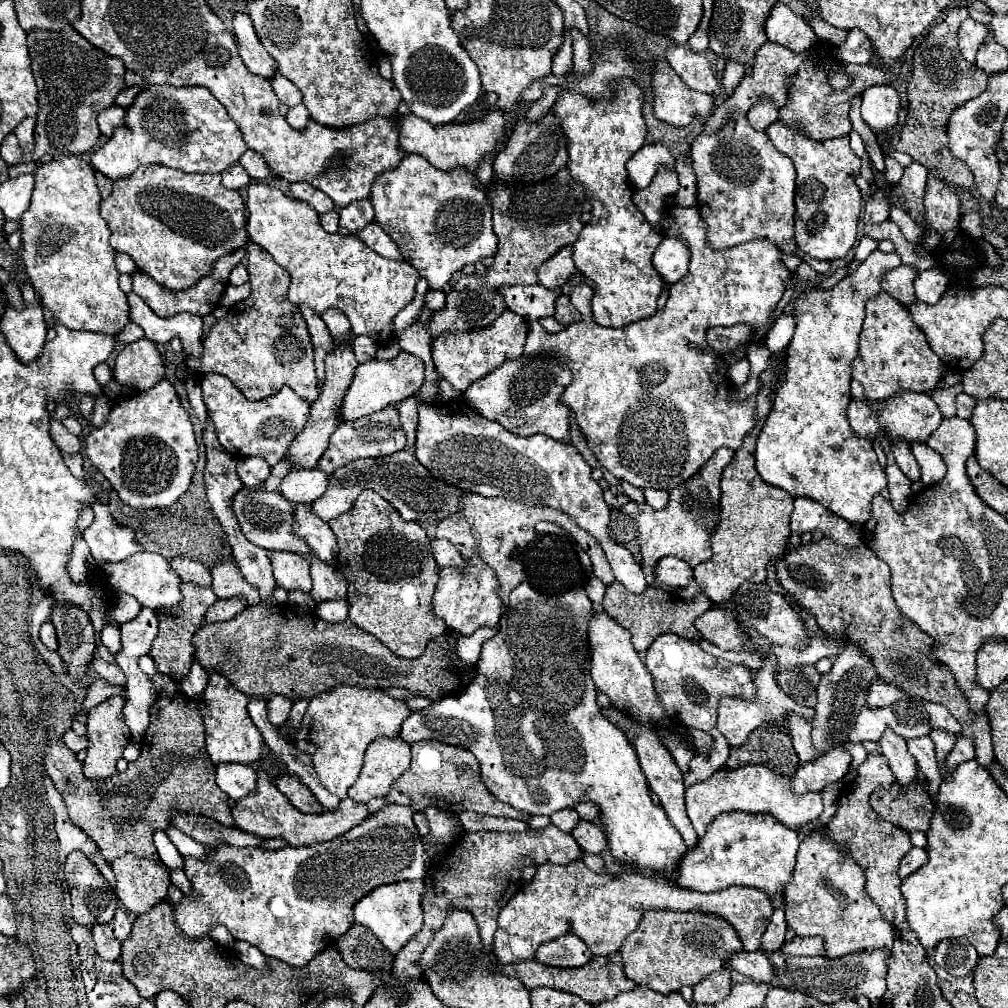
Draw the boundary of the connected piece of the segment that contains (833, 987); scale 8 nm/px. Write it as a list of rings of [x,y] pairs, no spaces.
[[[873,950],[873,952],[861,952],[861,954],[849,954],[843,958],[805,958],[805,956],[787,956],[783,952],[765,952],[773,970],[775,978],[779,980],[777,984],[795,990],[795,992],[805,992],[807,996],[817,998],[823,1004],[833,1004],[843,998],[855,998],[859,994],[867,996],[871,1006],[877,1006],[885,994],[885,976],[887,976],[887,960],[889,952],[887,950]]]

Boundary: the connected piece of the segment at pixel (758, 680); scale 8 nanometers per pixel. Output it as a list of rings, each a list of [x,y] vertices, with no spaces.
[[[749,646],[747,648],[751,654],[759,656],[763,666],[757,668],[757,670],[751,670],[751,678],[753,678],[753,684],[757,688],[757,694],[755,698],[749,698],[749,700],[743,700],[743,698],[721,698],[719,700],[719,716],[717,716],[717,728],[721,734],[725,734],[725,738],[729,740],[731,746],[741,746],[747,736],[763,726],[763,724],[773,724],[773,726],[783,726],[785,724],[785,716],[787,712],[797,712],[801,714],[807,721],[811,722],[815,715],[814,708],[807,708],[803,706],[797,706],[793,700],[789,700],[789,696],[779,688],[777,680],[775,680],[775,674],[777,674],[777,658],[773,658],[771,652],[767,650],[761,650],[761,648],[753,648]]]

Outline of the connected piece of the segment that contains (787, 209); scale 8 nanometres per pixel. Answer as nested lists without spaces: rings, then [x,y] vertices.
[[[737,116],[723,130],[713,136],[697,136],[691,148],[693,172],[697,176],[697,208],[707,226],[707,246],[713,250],[727,250],[749,240],[765,238],[783,254],[795,256],[795,168],[793,162],[771,146],[767,134],[749,126],[745,116]]]

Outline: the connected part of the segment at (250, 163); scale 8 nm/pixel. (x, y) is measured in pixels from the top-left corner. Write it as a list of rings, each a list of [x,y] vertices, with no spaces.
[[[247,150],[241,158],[239,164],[245,168],[245,172],[253,178],[253,180],[263,180],[269,178],[269,168],[265,164],[265,160],[261,160],[261,154]]]

